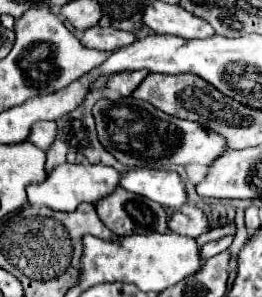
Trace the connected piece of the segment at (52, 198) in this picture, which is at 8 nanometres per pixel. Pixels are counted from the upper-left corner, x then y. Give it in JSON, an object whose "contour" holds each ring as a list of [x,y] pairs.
{"contour":[[[58,165],[54,171],[48,173],[48,179],[38,185],[30,185],[28,191],[28,201],[30,205],[46,205],[56,211],[72,211],[80,203],[96,203],[104,197],[108,197],[120,183],[120,173],[114,167],[106,165]]]}

